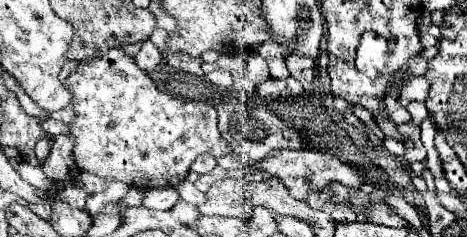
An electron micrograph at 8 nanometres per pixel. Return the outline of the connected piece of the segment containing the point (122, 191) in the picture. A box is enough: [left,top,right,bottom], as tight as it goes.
[76,173,128,219]

